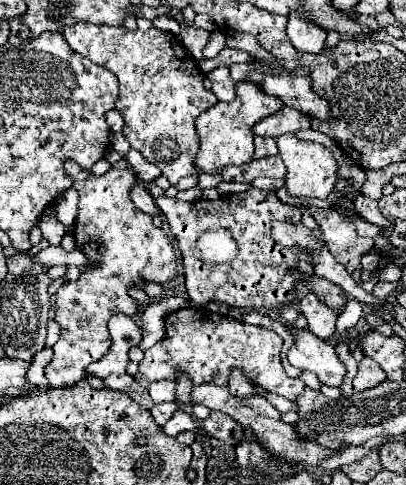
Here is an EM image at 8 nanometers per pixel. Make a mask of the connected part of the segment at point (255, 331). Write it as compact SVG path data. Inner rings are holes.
M186 306L166 316L166 338L144 352L134 380L148 388L152 382L158 380L176 380L182 372L190 378L192 386L200 386L206 382L226 386L232 368L238 368L254 386L262 386L266 392L296 400L296 396L304 392L304 382L300 378L286 376L280 364L280 348L282 338L272 330L250 326L230 316ZM214 370L220 370L220 376L214 378Z

